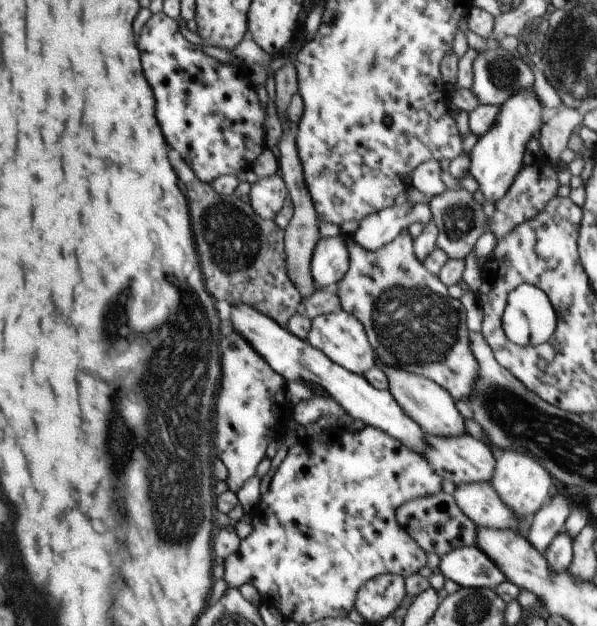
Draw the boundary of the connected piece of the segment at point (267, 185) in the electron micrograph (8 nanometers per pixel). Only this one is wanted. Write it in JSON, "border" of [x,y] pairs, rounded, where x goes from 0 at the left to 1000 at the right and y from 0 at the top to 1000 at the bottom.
{"border":[[[462,276],[430,286],[420,296],[415,313],[420,332],[427,335],[430,345],[457,353],[461,342],[471,334],[474,319],[482,315],[482,307],[474,288]]]}

